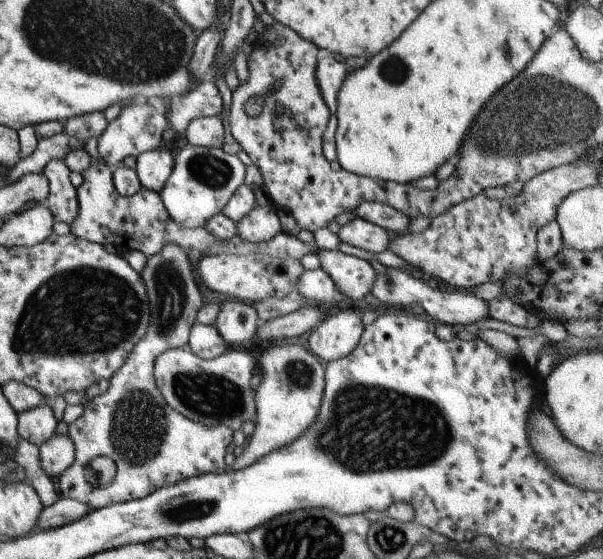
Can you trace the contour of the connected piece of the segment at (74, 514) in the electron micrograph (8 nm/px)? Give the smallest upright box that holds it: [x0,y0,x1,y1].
[28,498,90,534]

